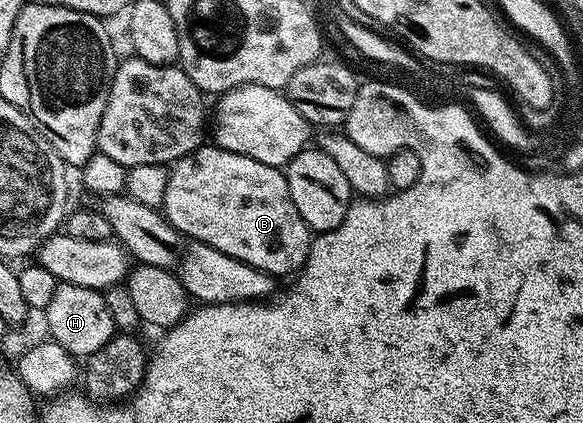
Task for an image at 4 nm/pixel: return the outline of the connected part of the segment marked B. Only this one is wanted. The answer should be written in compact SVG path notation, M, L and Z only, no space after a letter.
M213 143L201 144L169 166L168 191L164 191L162 204L164 216L183 238L216 247L216 251L224 251L224 255L232 255L232 259L240 259L271 275L297 274L306 264L312 230L300 219L292 195L288 195L285 172L273 169L266 161L257 161L256 157L233 153Z

